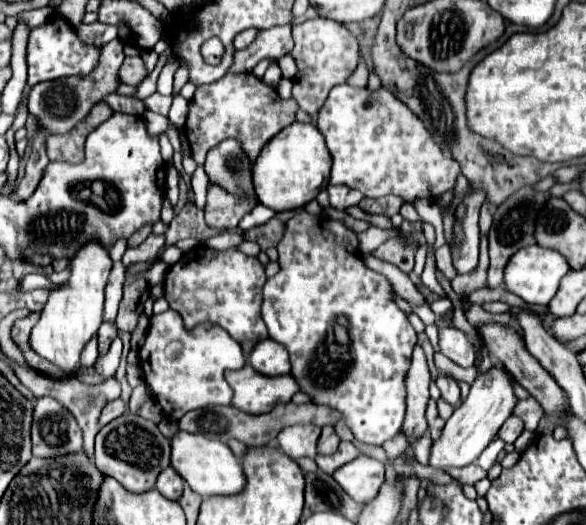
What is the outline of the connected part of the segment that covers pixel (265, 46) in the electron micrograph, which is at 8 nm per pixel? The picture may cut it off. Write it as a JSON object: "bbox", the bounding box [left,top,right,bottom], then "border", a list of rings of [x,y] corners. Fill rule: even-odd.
{"bbox":[229,25,293,73],"border":[[[279,25],[271,27],[267,31],[261,31],[259,37],[243,51],[235,53],[235,65],[229,69],[231,73],[243,73],[251,71],[261,59],[273,57],[279,59],[293,49],[293,37],[291,37],[291,25]]]}

